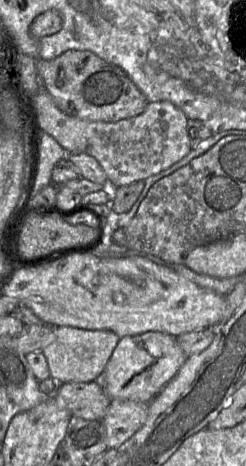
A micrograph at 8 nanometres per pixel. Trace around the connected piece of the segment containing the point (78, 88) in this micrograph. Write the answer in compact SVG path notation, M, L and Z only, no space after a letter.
M69 50L53 60L38 60L41 85L66 115L88 121L117 122L142 114L148 101L127 73L91 51Z

